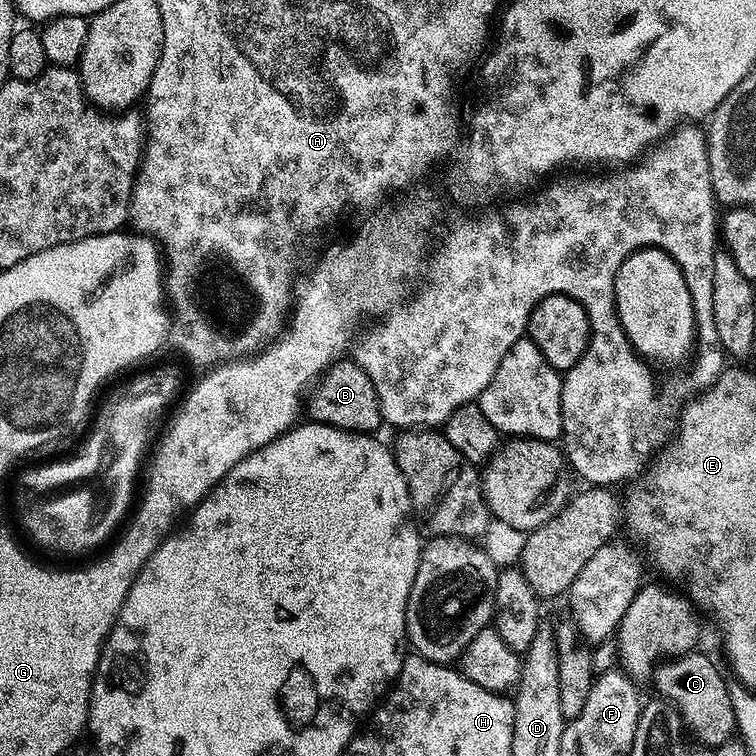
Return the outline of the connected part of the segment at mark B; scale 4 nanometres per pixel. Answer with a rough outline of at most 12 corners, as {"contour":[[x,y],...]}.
{"contour":[[335,360],[311,385],[313,424],[375,433],[382,424],[370,374]]}

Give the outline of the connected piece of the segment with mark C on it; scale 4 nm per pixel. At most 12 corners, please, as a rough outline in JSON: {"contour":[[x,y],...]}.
{"contour":[[702,652],[655,673],[695,743],[713,750],[737,735],[719,666]]}

